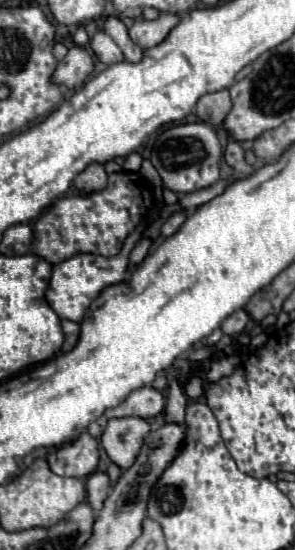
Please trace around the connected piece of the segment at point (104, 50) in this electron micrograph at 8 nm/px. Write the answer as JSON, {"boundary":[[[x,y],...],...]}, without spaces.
{"boundary":[[[97,31],[97,33],[93,35],[93,39],[89,41],[89,47],[91,47],[91,51],[95,53],[95,57],[97,57],[101,63],[105,63],[105,65],[113,65],[113,63],[125,61],[121,49],[117,47],[117,43],[115,43],[105,31]]]}

